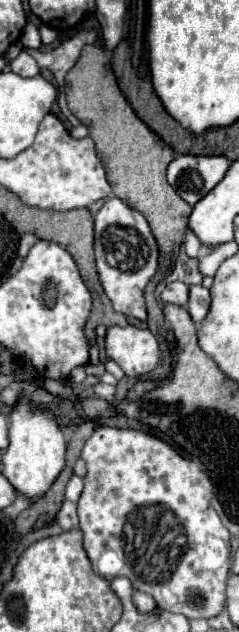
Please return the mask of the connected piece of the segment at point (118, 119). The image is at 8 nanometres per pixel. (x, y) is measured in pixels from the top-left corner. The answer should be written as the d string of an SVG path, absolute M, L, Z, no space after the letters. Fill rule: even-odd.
M89 44L81 50L77 64L65 76L65 94L69 110L89 128L113 194L147 218L159 246L159 270L155 280L161 280L171 270L173 256L179 250L177 246L181 244L191 214L191 206L185 204L165 180L165 170L175 156L173 150L135 116L117 86L111 60L103 48Z

